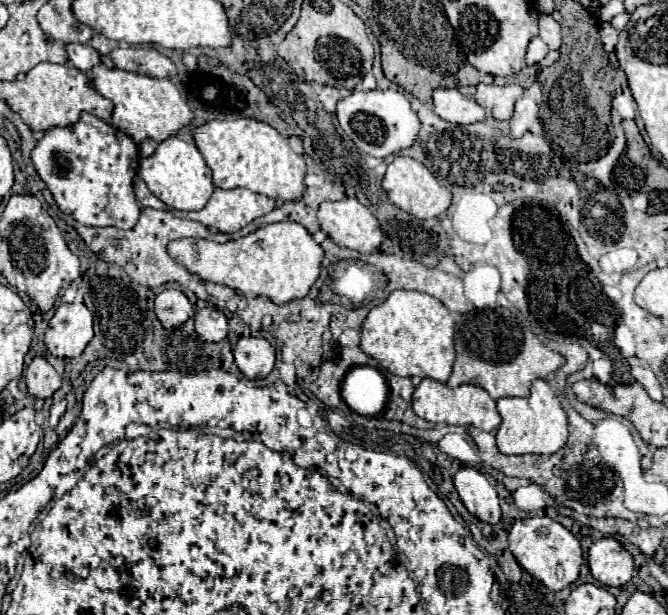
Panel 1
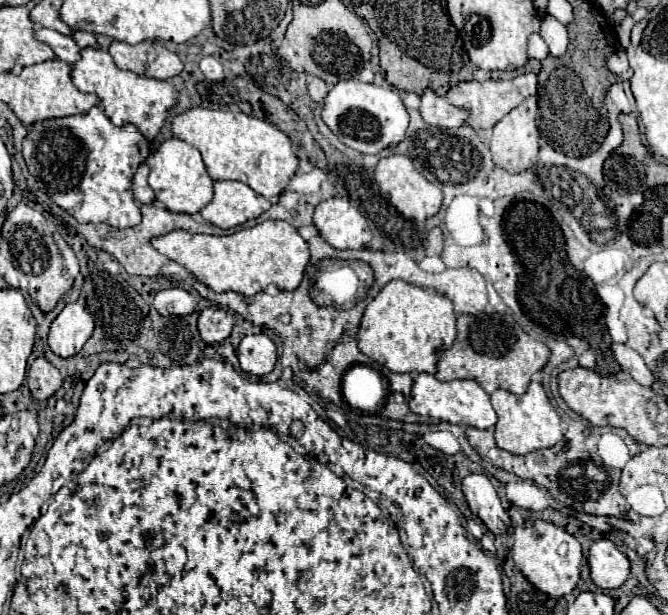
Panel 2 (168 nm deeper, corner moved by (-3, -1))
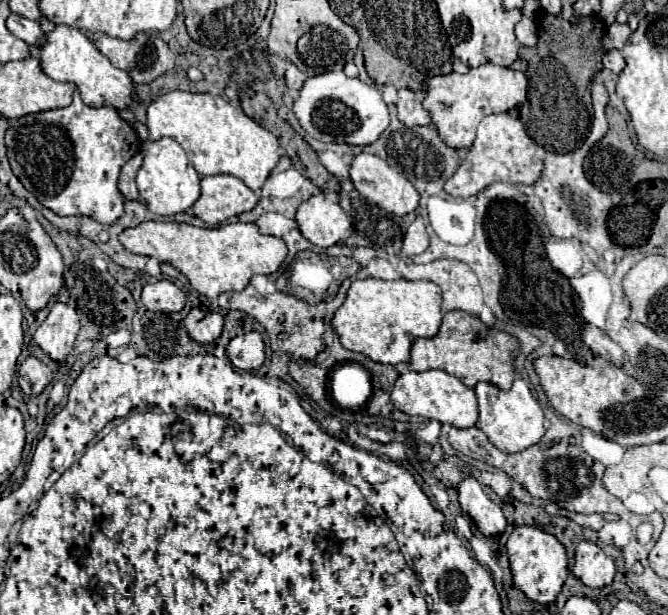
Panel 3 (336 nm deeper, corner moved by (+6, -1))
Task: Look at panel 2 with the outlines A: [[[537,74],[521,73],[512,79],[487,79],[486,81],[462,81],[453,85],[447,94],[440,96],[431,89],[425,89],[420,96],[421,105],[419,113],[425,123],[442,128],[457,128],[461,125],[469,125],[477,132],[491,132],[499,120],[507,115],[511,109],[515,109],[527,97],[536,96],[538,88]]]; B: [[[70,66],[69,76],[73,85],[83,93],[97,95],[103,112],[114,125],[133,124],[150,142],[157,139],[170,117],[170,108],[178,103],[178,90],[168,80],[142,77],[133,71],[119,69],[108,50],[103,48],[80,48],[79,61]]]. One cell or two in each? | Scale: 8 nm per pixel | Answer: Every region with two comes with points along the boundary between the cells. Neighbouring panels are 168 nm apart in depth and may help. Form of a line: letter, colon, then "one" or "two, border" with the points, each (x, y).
A: two, border (443, 96), (466, 112), (466, 124)
B: one

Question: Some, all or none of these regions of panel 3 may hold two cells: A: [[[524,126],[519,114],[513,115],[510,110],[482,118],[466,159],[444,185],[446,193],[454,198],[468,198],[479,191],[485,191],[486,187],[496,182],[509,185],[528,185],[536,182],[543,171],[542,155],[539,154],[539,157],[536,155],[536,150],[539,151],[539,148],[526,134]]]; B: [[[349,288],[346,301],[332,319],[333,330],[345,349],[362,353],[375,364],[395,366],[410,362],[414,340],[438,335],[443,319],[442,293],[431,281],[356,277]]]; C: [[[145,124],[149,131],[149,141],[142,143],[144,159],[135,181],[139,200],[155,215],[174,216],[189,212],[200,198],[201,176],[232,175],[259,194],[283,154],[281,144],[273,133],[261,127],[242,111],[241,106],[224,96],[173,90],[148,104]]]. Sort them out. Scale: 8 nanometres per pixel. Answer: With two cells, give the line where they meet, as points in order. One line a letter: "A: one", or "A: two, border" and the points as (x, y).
A: one
B: one
C: two, border (149, 140), (156, 140), (163, 136), (173, 138), (181, 146), (193, 168), (200, 176)

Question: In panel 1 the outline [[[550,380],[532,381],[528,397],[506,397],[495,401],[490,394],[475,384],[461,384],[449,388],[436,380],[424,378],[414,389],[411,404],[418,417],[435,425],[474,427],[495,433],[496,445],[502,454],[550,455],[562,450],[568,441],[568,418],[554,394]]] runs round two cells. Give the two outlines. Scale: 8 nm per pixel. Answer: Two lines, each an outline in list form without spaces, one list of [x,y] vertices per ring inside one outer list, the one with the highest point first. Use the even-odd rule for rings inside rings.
[[[424,378],[414,389],[411,404],[418,417],[435,425],[474,427],[484,432],[496,433],[502,423],[496,401],[484,388],[475,384],[461,384],[457,388],[449,388],[445,383]]]
[[[542,378],[532,381],[528,397],[506,397],[496,401],[502,423],[495,433],[496,445],[502,454],[550,455],[562,450],[568,441],[568,418],[566,412],[554,394],[550,380]]]

